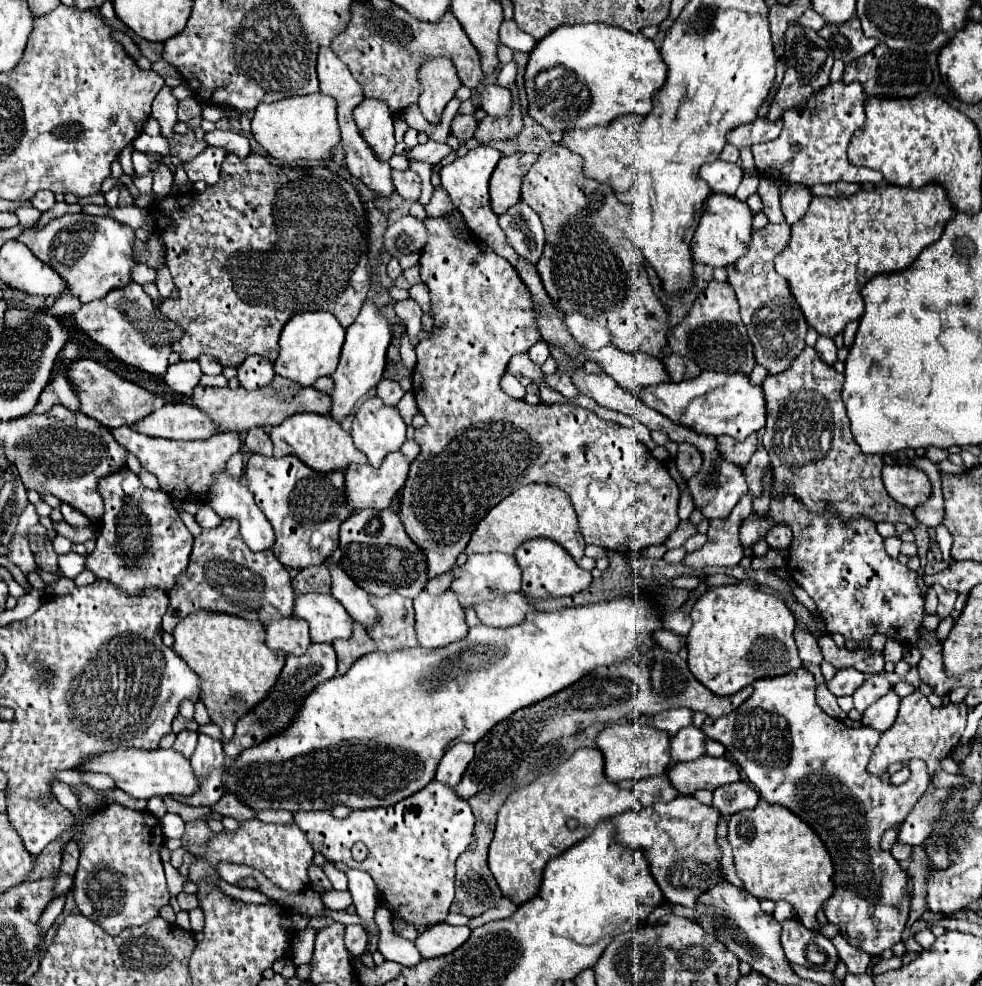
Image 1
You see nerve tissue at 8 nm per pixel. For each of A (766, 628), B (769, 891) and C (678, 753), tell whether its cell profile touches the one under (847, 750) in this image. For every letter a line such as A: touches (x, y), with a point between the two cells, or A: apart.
A: touches (775, 676)
B: touches (817, 836)
C: touches (704, 733)

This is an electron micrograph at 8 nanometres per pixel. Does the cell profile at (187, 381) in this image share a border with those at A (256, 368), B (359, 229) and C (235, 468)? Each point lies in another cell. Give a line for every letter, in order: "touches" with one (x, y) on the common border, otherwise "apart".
A: apart
B: touches (189, 360)
C: apart

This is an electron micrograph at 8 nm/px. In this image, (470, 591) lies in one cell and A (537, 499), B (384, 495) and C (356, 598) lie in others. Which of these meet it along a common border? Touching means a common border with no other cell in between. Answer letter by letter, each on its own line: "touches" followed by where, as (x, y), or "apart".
A: touches (492, 551)
B: apart
C: apart

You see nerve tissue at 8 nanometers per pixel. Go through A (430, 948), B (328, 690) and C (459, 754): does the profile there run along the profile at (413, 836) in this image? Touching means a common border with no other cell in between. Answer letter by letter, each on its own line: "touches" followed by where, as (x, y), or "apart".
A: touches (435, 923)
B: touches (396, 802)
C: touches (444, 784)

